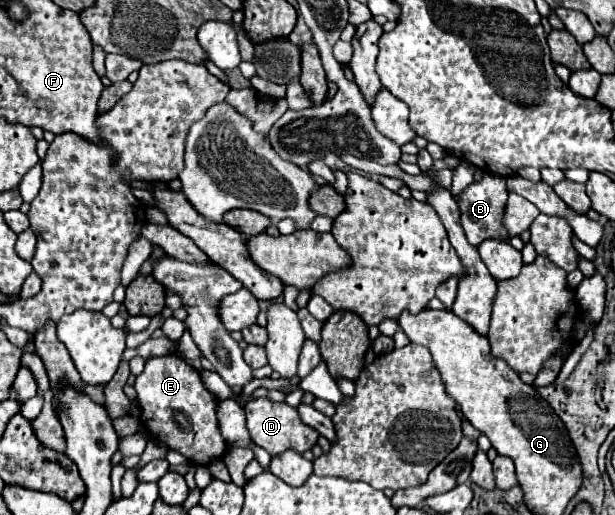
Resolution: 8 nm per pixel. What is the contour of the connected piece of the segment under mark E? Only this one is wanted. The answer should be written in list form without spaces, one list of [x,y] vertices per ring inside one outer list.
[[[179,354],[150,357],[144,371],[134,383],[136,401],[140,405],[140,423],[152,437],[168,443],[170,449],[182,453],[196,465],[206,465],[214,457],[222,457],[228,449],[220,435],[216,421],[216,397],[206,391],[194,367],[190,367]]]

